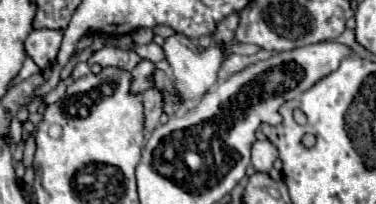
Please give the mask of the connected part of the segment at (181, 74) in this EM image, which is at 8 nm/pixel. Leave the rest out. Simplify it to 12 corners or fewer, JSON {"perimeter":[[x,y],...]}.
{"perimeter":[[184,34],[162,44],[176,90],[196,100],[216,84],[222,46]]}

